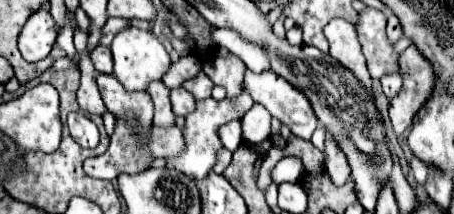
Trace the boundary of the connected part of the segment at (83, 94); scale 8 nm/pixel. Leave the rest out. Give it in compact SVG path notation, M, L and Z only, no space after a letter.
M81 29L75 31L75 49L79 51L81 59L79 59L79 71L81 71L81 85L79 85L79 91L77 91L77 103L83 111L91 113L91 115L99 115L103 117L107 113L107 107L103 105L103 99L101 99L101 93L95 85L95 67L93 67L93 61L89 57L89 51L87 51L87 33L83 33Z

